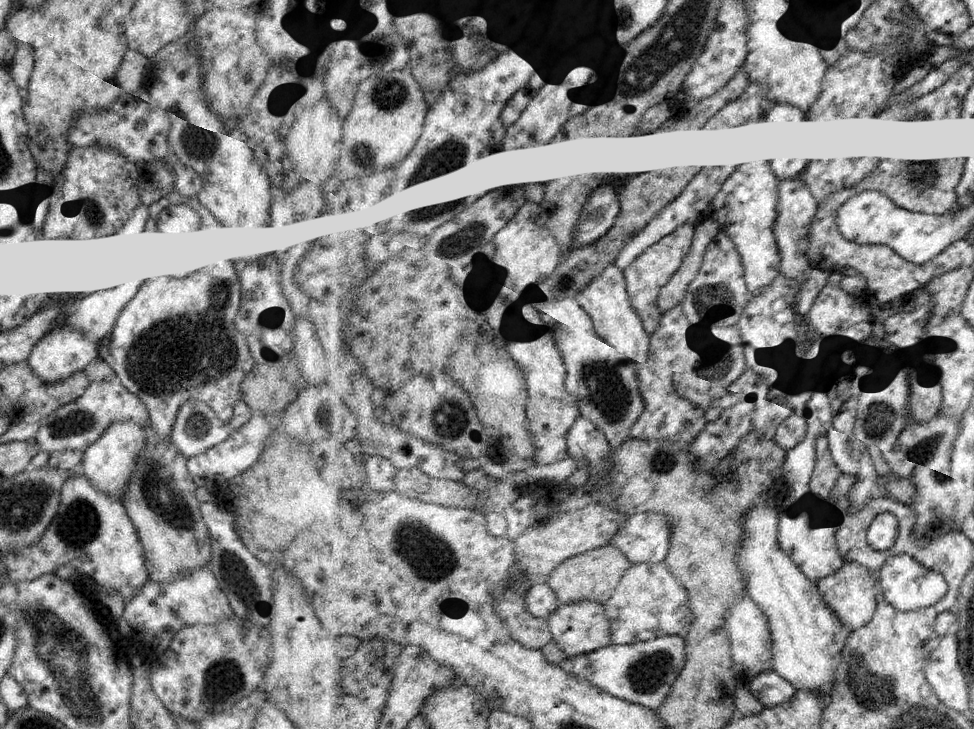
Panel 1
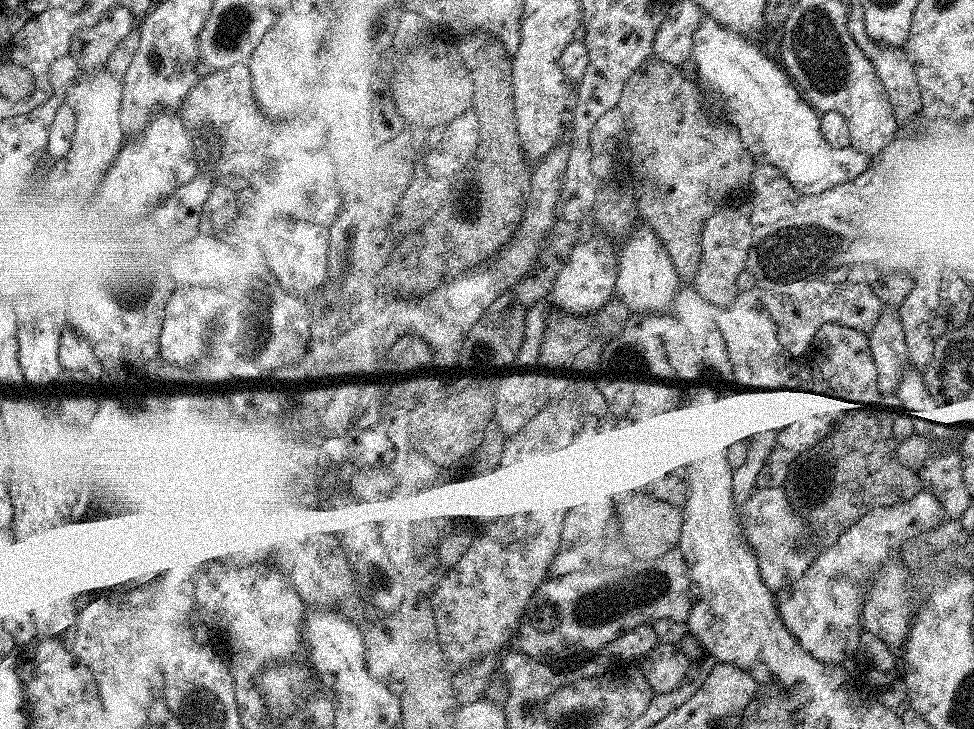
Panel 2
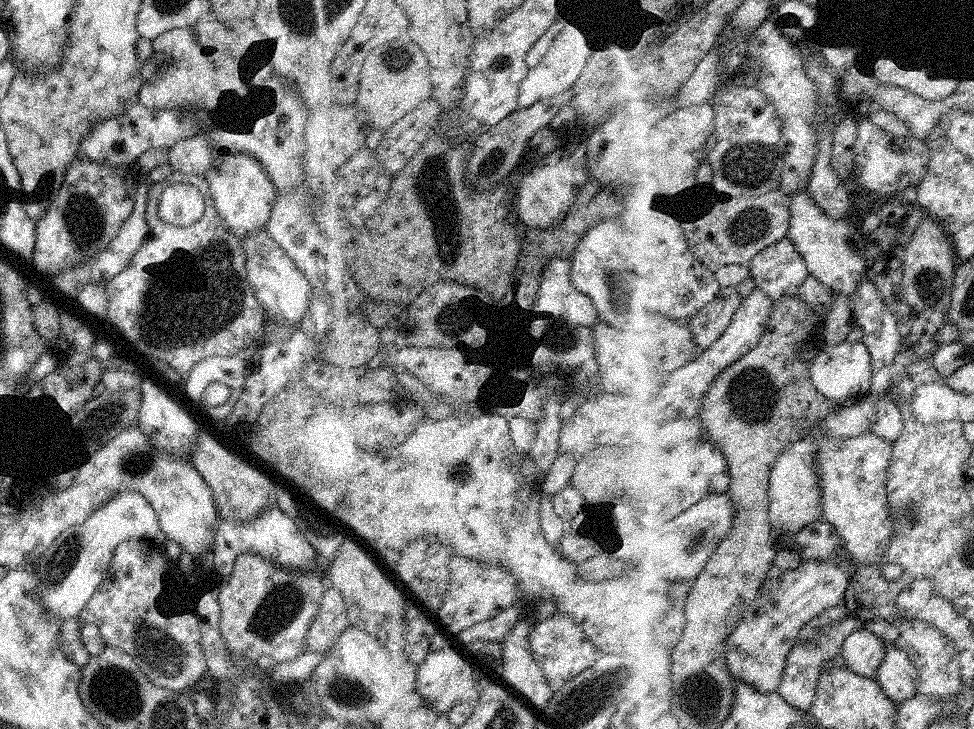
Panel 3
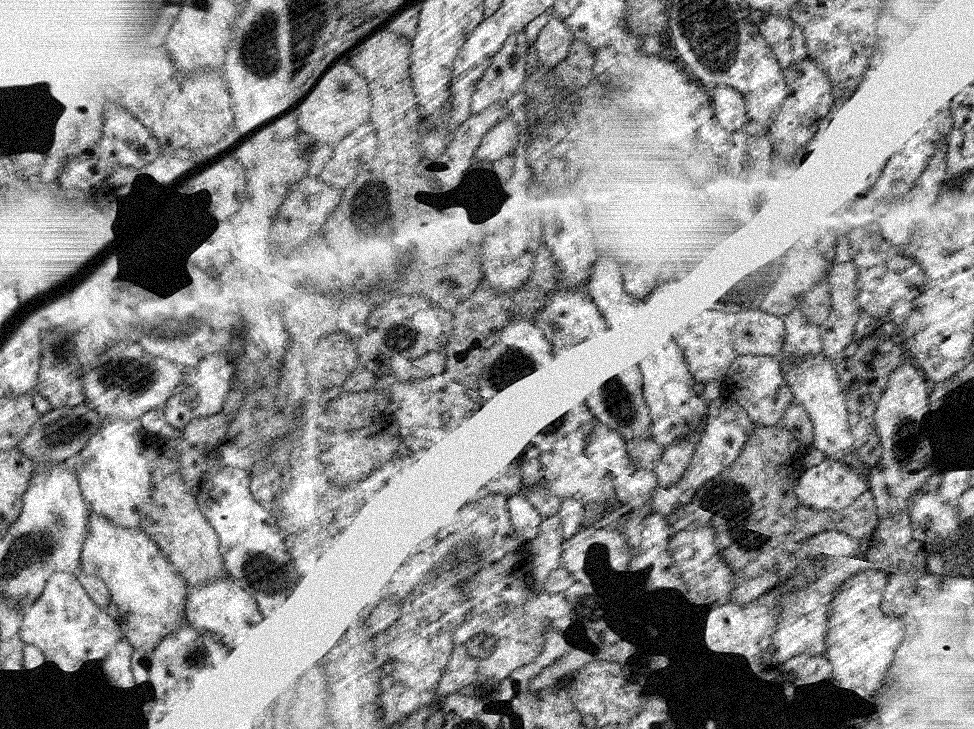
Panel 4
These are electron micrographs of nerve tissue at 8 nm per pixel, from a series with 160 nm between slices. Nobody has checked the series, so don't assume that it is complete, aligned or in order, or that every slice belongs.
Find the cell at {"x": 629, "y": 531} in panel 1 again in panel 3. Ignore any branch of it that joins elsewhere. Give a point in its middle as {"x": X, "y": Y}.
{"x": 683, "y": 399}

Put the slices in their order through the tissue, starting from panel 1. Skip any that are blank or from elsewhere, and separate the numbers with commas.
1, 3, 4, 2

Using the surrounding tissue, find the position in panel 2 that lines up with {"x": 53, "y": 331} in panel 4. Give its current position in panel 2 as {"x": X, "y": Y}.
{"x": 110, "y": 375}

